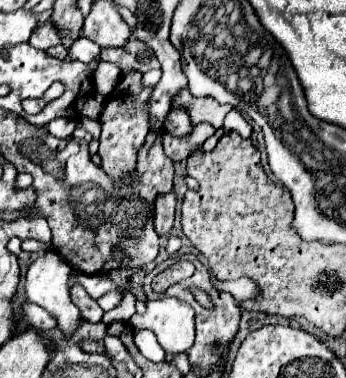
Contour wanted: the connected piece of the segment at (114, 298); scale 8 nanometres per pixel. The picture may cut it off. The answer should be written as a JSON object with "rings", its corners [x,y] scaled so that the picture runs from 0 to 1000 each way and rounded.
{"rings":[[[309,772],[303,783],[286,788],[286,807],[303,825],[327,817],[350,794],[350,780],[341,772]]]}

